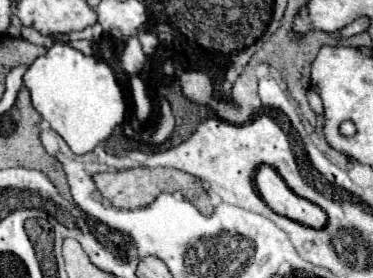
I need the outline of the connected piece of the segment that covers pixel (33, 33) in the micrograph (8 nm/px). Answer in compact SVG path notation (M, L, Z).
M22 26L20 28L22 32L22 38L30 40L32 44L38 44L38 46L44 46L44 48L50 48L50 44L54 44L54 37L44 36L36 30L36 28L28 28L28 26Z

